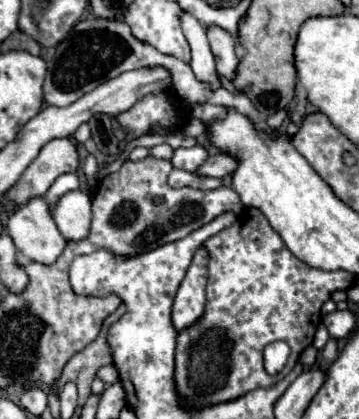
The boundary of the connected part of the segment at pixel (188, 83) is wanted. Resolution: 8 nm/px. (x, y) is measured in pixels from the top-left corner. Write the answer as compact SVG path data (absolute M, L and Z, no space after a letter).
M88 17L88 19L74 25L74 31L70 31L68 37L54 49L54 57L48 63L48 75L44 81L44 101L48 105L54 105L54 107L70 105L70 103L78 101L80 97L84 97L86 93L90 93L92 89L96 89L98 85L102 85L104 81L110 81L110 79L118 77L120 73L126 73L132 69L142 69L144 65L164 65L164 69L168 69L172 73L172 83L174 83L172 93L178 101L182 101L182 103L212 103L212 105L232 107L238 113L246 115L256 125L256 129L266 133L270 139L278 139L278 131L268 127L266 119L260 117L258 109L252 105L252 101L248 101L248 97L244 97L244 93L232 95L224 87L210 91L208 85L200 83L194 77L188 63L184 63L176 57L170 57L170 55L162 55L154 47L140 43L136 37L132 37L130 27L120 19Z

